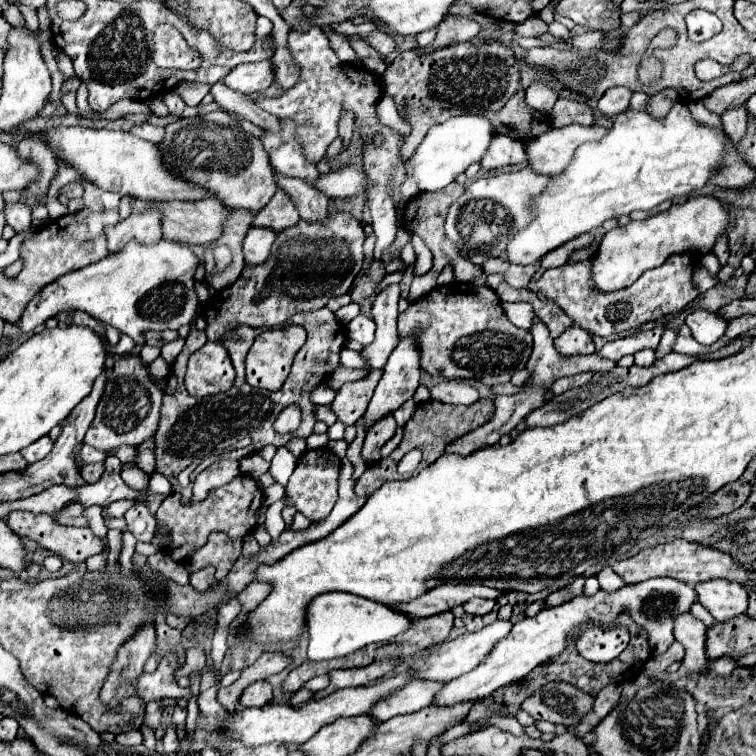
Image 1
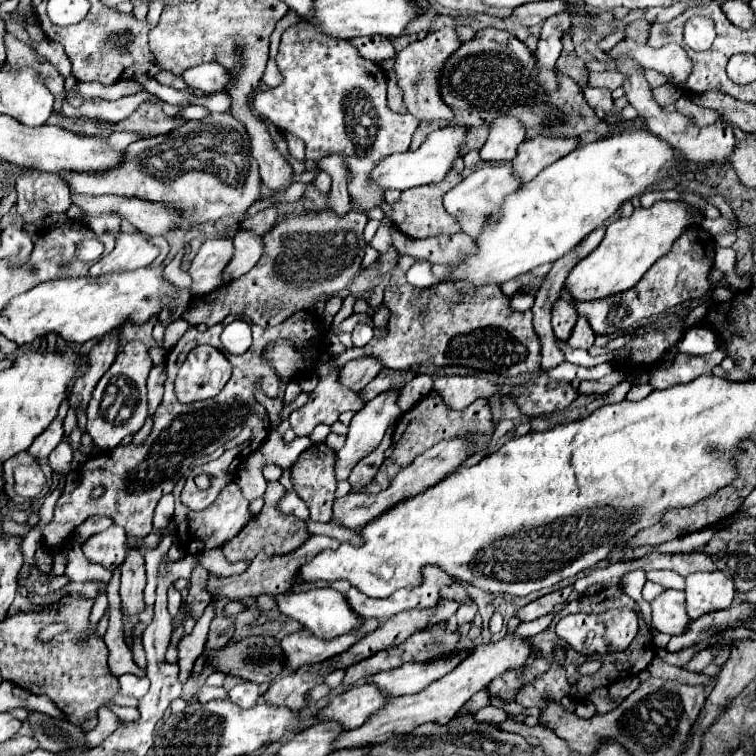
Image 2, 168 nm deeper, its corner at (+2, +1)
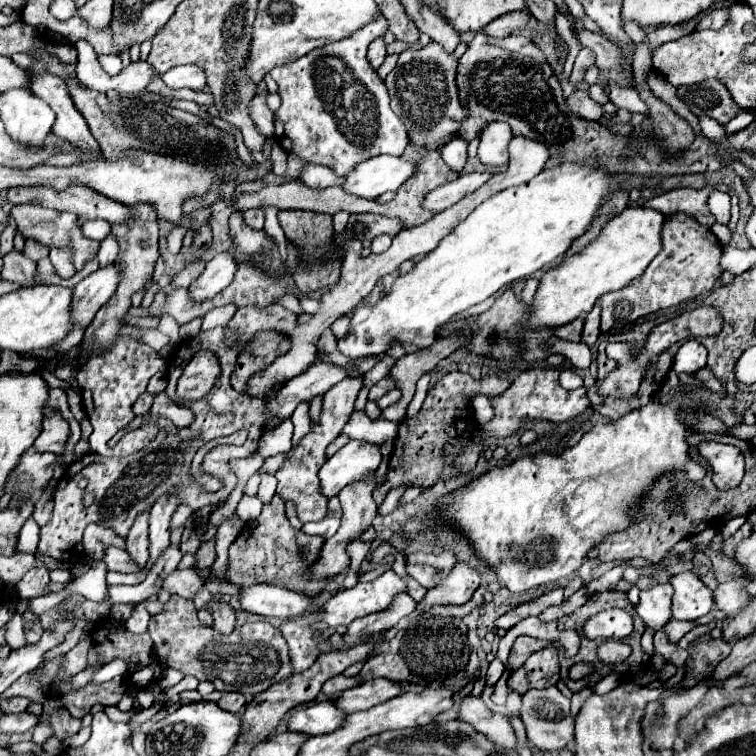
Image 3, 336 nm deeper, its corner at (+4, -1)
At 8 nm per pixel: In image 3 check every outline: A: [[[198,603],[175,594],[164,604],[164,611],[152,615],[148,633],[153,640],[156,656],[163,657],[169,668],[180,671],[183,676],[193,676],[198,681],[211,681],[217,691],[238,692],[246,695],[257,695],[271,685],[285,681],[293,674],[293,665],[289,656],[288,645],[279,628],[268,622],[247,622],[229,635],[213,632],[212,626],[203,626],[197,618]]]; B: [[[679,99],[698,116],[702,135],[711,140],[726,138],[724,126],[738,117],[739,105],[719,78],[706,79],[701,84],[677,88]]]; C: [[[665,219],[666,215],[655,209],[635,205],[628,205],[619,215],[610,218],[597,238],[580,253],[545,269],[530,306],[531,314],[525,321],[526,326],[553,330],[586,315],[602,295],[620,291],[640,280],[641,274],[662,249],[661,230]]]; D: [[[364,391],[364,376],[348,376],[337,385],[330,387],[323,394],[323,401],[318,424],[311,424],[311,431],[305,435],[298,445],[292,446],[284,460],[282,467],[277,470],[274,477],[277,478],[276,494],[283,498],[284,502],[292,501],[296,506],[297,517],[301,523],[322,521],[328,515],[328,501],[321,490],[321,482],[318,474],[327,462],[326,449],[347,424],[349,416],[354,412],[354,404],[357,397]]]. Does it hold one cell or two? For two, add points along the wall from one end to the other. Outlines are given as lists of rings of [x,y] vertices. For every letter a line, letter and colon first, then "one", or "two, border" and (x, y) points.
A: one
B: two, border (698, 116), (711, 116), (723, 126)
C: one
D: one

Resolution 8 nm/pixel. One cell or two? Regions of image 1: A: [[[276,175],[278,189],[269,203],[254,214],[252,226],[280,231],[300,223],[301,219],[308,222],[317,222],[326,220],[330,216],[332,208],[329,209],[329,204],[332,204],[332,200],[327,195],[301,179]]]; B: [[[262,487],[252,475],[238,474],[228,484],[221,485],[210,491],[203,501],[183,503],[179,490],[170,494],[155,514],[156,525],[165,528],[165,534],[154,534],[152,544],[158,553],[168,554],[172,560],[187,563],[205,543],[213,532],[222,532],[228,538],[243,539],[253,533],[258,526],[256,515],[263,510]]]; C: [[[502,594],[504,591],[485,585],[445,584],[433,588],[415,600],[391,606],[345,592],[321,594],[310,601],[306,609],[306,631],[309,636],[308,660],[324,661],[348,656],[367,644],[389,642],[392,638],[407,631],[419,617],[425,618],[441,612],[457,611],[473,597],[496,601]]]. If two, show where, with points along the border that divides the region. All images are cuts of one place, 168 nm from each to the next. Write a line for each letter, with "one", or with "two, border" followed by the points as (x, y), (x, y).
A: two, border (278, 187), (281, 187), (290, 197), (301, 218)
B: one
C: two, border (391, 607), (395, 607), (405, 614), (416, 618)

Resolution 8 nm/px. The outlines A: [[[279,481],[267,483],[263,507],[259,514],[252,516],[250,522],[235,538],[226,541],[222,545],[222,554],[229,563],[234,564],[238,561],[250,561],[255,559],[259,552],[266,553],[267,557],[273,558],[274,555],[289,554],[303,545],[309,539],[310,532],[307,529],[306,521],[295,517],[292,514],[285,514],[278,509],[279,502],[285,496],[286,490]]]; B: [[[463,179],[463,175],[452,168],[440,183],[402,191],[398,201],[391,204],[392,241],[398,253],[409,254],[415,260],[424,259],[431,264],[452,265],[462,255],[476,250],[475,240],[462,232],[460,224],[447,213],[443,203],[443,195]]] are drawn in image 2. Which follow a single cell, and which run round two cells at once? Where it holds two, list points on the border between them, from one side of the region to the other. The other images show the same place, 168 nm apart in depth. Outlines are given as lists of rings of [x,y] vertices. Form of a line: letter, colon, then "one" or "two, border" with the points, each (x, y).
A: one
B: two, border (393, 224), (402, 233), (416, 239), (440, 234), (450, 235), (457, 231), (461, 232)

